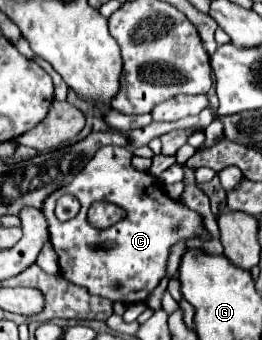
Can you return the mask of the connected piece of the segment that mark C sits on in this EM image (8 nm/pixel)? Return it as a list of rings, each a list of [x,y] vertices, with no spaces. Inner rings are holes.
[[[103,146],[71,184],[59,188],[45,200],[43,214],[49,222],[51,244],[59,256],[61,276],[77,286],[85,286],[91,294],[125,304],[145,302],[149,298],[165,278],[167,254],[175,242],[187,240],[195,234],[203,240],[211,240],[203,226],[203,218],[185,204],[169,198],[157,178],[135,170],[131,164],[131,152],[117,146]],[[65,194],[75,196],[81,202],[81,210],[75,218],[61,222],[53,212],[57,200]],[[97,200],[121,206],[127,210],[127,218],[107,230],[91,228],[87,222],[87,210]]]

